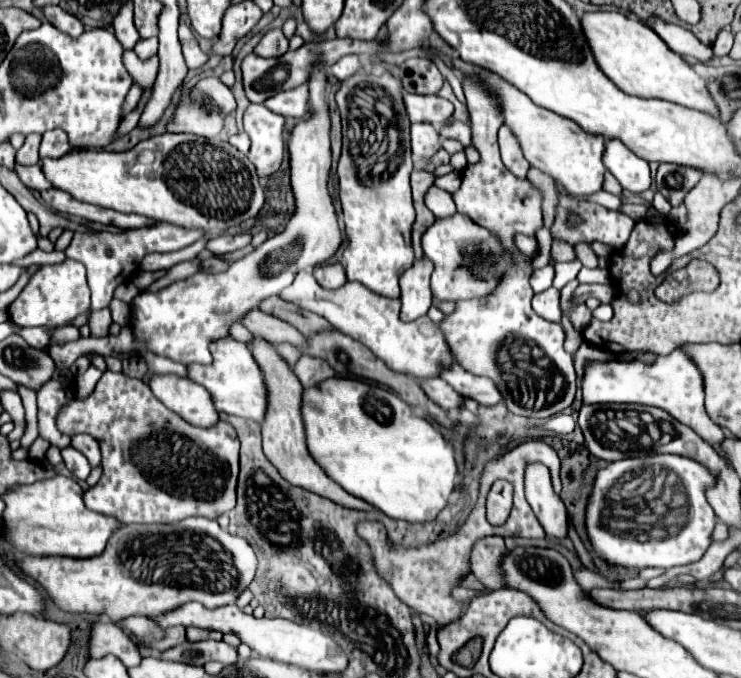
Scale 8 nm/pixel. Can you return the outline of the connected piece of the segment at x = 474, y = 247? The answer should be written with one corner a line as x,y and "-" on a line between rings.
455,212
447,218
435,218
433,226
423,234
425,256
433,260
435,270
431,276
433,296
439,300
467,300
489,296
505,268
511,264
509,252
499,244
499,240
483,226
469,220
469,216

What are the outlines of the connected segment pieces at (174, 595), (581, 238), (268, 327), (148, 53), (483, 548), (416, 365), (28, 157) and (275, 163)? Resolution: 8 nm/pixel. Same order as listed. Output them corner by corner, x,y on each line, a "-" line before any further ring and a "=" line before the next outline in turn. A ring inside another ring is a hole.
187,518
177,524
123,524
113,532
107,548
99,556
85,560
65,556
25,556
17,562
17,568
33,578
57,608
79,614
107,614
111,622
119,624
125,616
157,616
193,600
207,608
233,604
251,584
257,558
243,538
229,534
215,520
=
561,196
559,200
559,208
557,208
557,220
555,220
555,226
551,228
553,236
555,238
563,238
567,240
569,244
577,244
577,242
593,242
593,240
599,240
611,248
623,248
625,242
629,240
629,234
633,230
633,220
625,214
619,214
619,212
613,212
613,210
607,210
599,204
593,204
593,202
577,202
577,200
571,200
567,196
-
569,214
575,214
581,218
581,222
577,226
573,226
569,222
=
253,308
253,312
245,314
245,320
241,320
241,324
255,336
261,336
273,344
279,342
291,342
295,346
303,346
305,344
305,336
301,332
297,332
291,324
285,324
285,320
269,316
265,312
261,312
259,308
=
157,38
139,40
139,42
135,44
133,52
135,52
141,60
147,60
147,58
151,58
151,56
155,56
155,54
157,54
157,44
159,44
159,40
157,40
=
487,536
477,540
471,552
471,572
477,576
479,582
483,582
487,588
503,588
503,576
501,576
501,556
505,556
507,548
501,536
=
301,270
295,276
295,282
289,288
285,288
285,292
281,292
281,298
285,298
285,302
297,304
299,308
323,316
325,320
329,320
333,328
341,330
347,336
353,336
353,340
365,344
375,356
381,356
381,360
385,360
385,364
389,364
389,368
393,368
395,372
407,372
417,378
429,378
439,376
443,368
455,362
445,342
445,336
439,330
439,324
431,322
427,316
421,316
413,322
403,322
399,318
399,300
373,294
363,284
345,282
341,288
327,290
321,288
313,272
=
37,134
27,136
25,144
17,152
17,162
19,164
27,164
27,166
29,164
39,164
39,156
37,156
39,144
41,144
41,136
37,136
=
251,104
243,118
245,132
251,138
249,160
255,164
259,178
275,174
283,160
283,126
285,118
263,104

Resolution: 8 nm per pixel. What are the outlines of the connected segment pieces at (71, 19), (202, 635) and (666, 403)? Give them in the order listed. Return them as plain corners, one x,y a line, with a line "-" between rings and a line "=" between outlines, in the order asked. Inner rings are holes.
45,6
45,8
43,8
43,14
45,14
45,18
47,18
57,30
65,32
65,34
71,36
71,38
81,36
83,30
85,30
83,24
81,24
81,20
79,20
77,16
71,16
69,12
65,12
65,10
59,8
59,6
=
187,628
187,640
189,640
189,642
209,640
209,638
213,638
213,634
217,634
217,632
211,632
211,630
201,630
201,628
=
673,350
669,356
655,356
651,364
641,360
631,360
631,362
589,360
589,364
585,364
581,390
583,390
585,404
629,402
629,404
655,406
669,412
677,422
695,430
709,444
719,444
725,438
723,430
705,412
705,406
703,406
705,392
703,392
701,374
681,350

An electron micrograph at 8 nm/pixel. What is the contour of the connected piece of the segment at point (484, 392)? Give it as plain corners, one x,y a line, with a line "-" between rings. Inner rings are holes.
459,364
457,368
449,368
449,372
441,372
441,378
447,380
447,384
453,386
463,398
473,398
483,406
493,406
503,400
495,384
489,378
473,376
465,372

